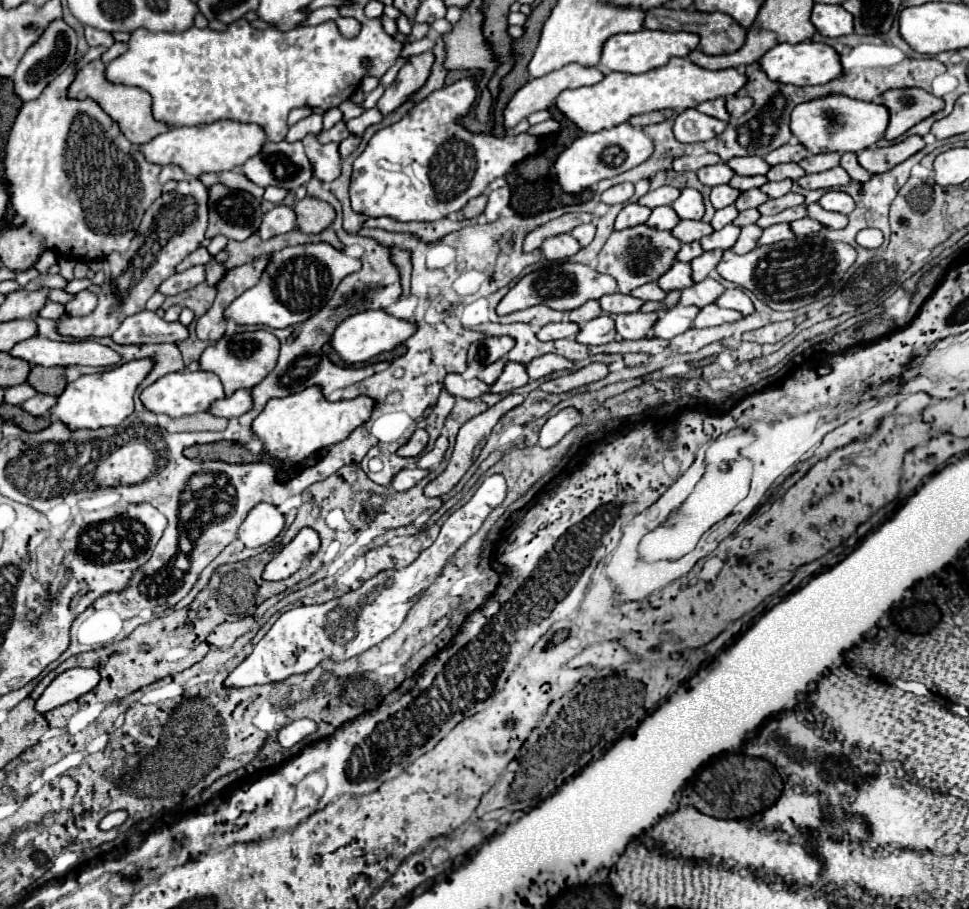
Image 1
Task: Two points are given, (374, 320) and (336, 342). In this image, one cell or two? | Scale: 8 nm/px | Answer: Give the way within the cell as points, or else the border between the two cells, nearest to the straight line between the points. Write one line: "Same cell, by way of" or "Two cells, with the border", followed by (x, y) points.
Same cell, by way of (338, 342)

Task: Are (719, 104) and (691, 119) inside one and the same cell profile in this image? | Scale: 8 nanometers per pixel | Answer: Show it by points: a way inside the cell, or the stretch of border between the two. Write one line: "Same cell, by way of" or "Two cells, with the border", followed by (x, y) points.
Two cells, with the border (697, 108), (701, 113), (709, 115), (709, 117), (715, 117), (715, 119), (720, 119), (721, 121), (724, 121), (727, 124)

